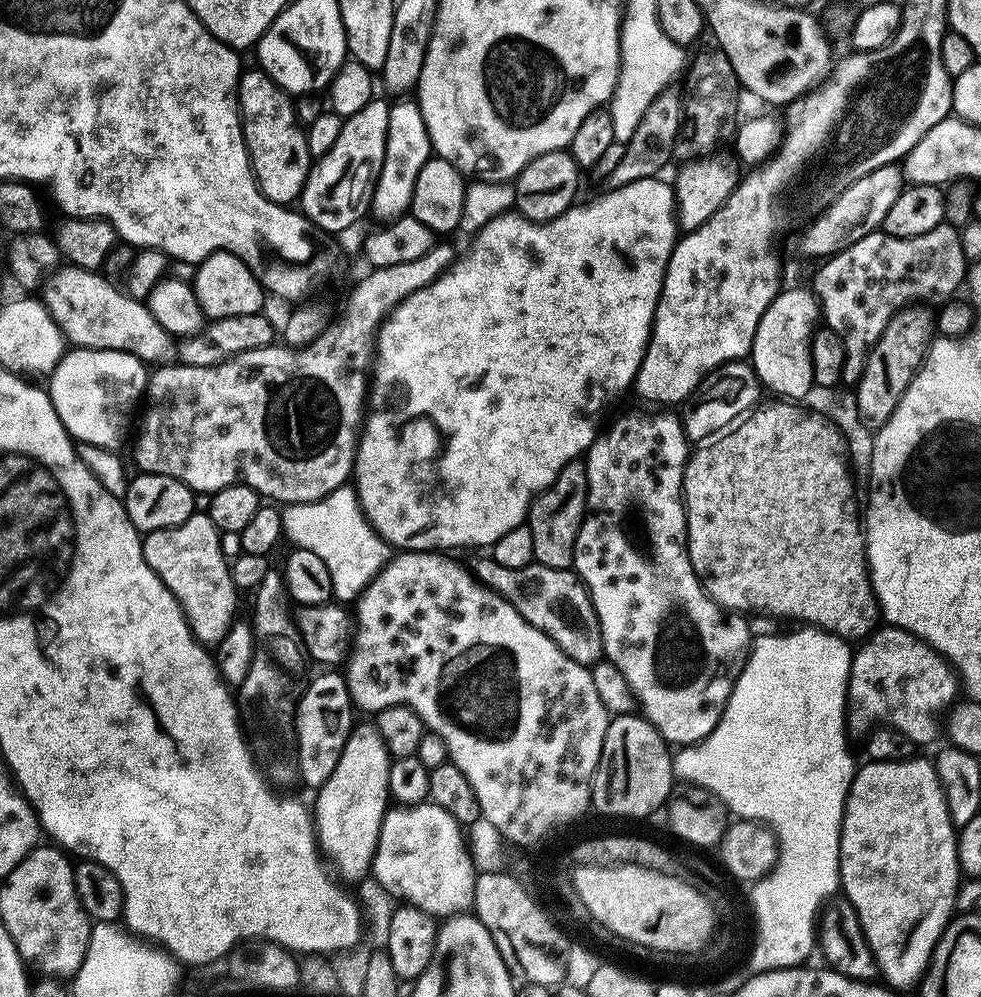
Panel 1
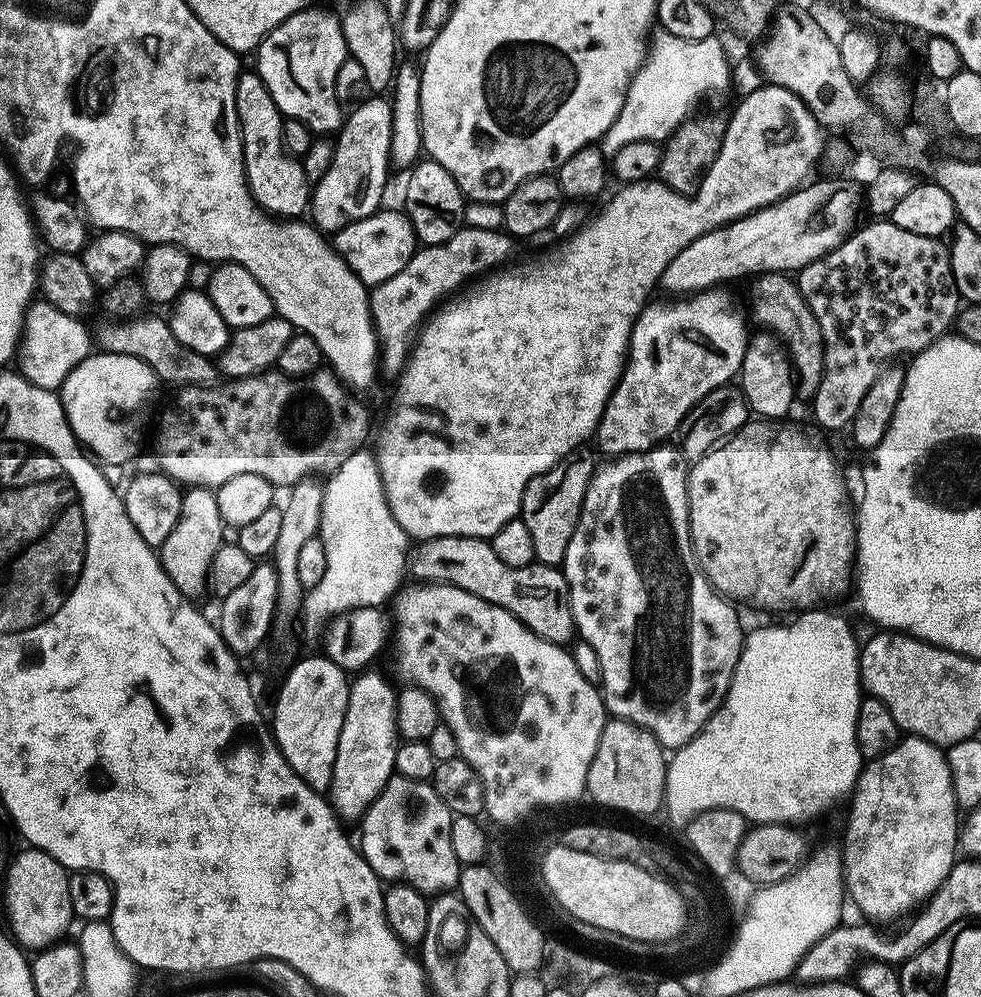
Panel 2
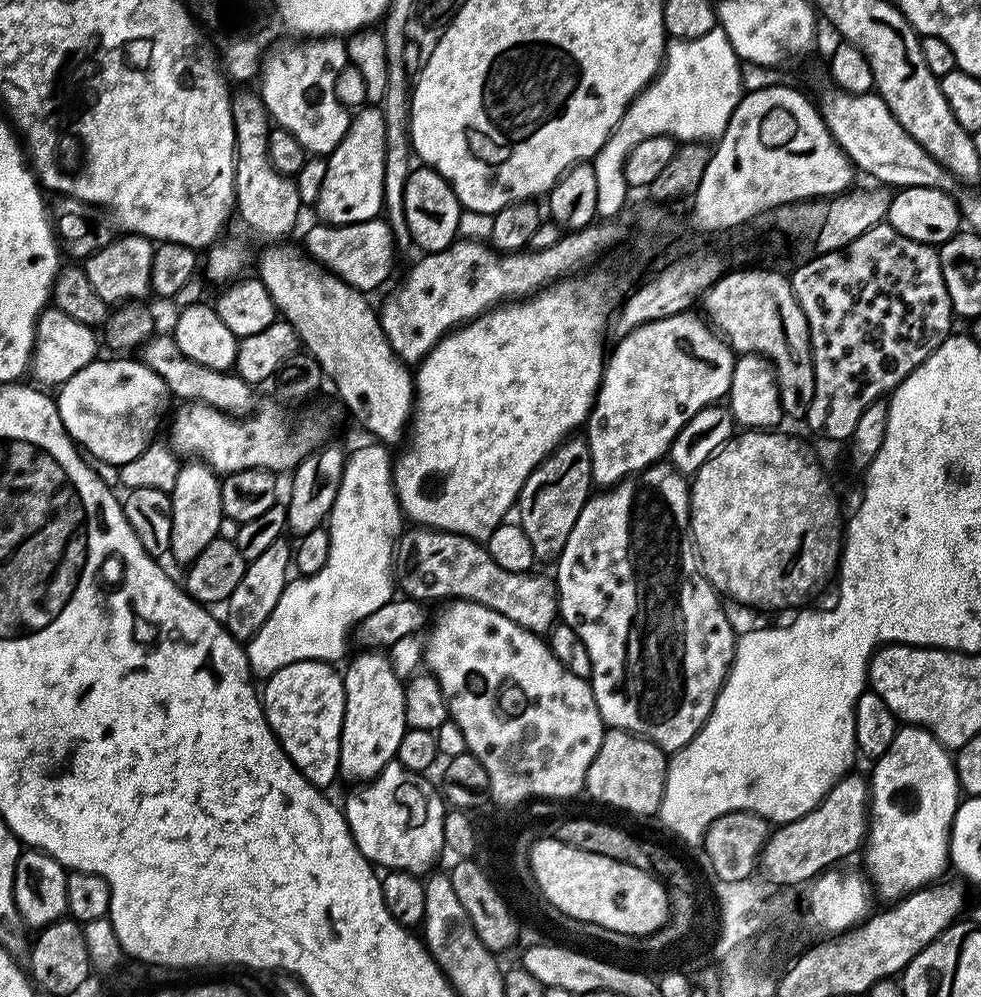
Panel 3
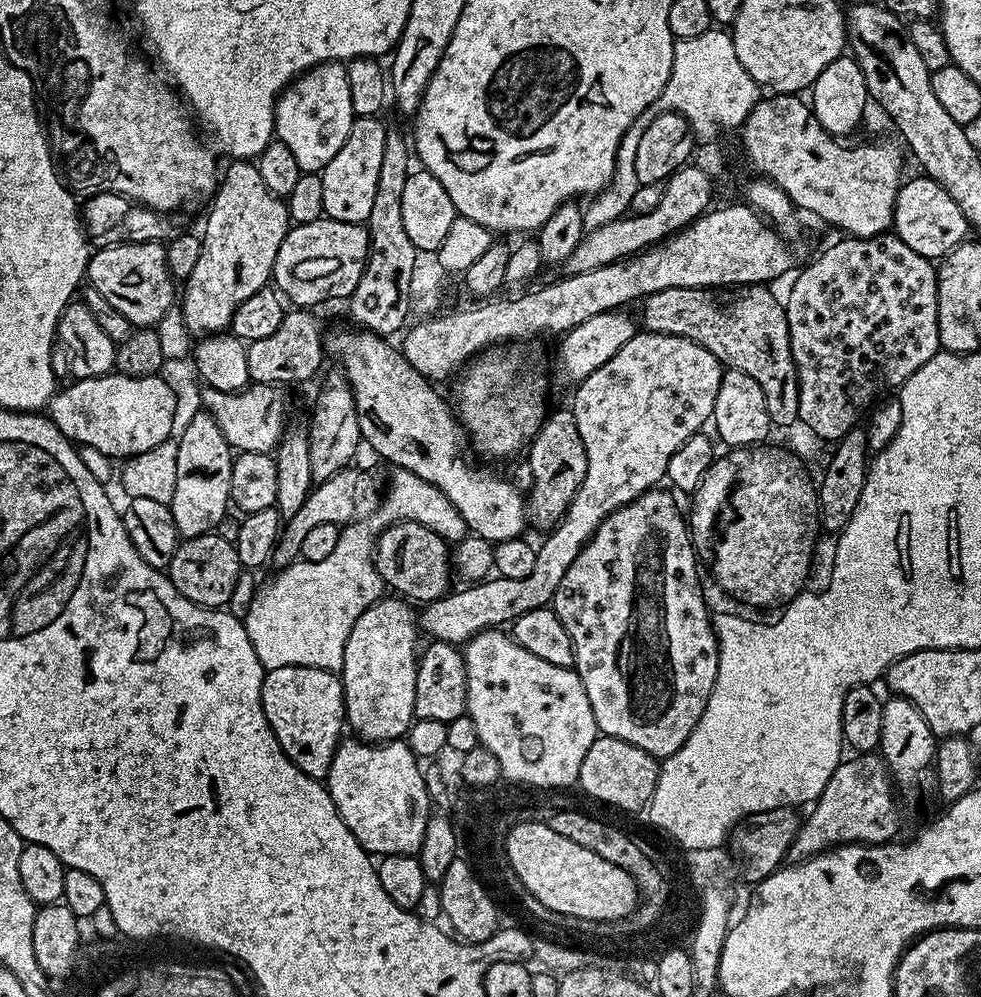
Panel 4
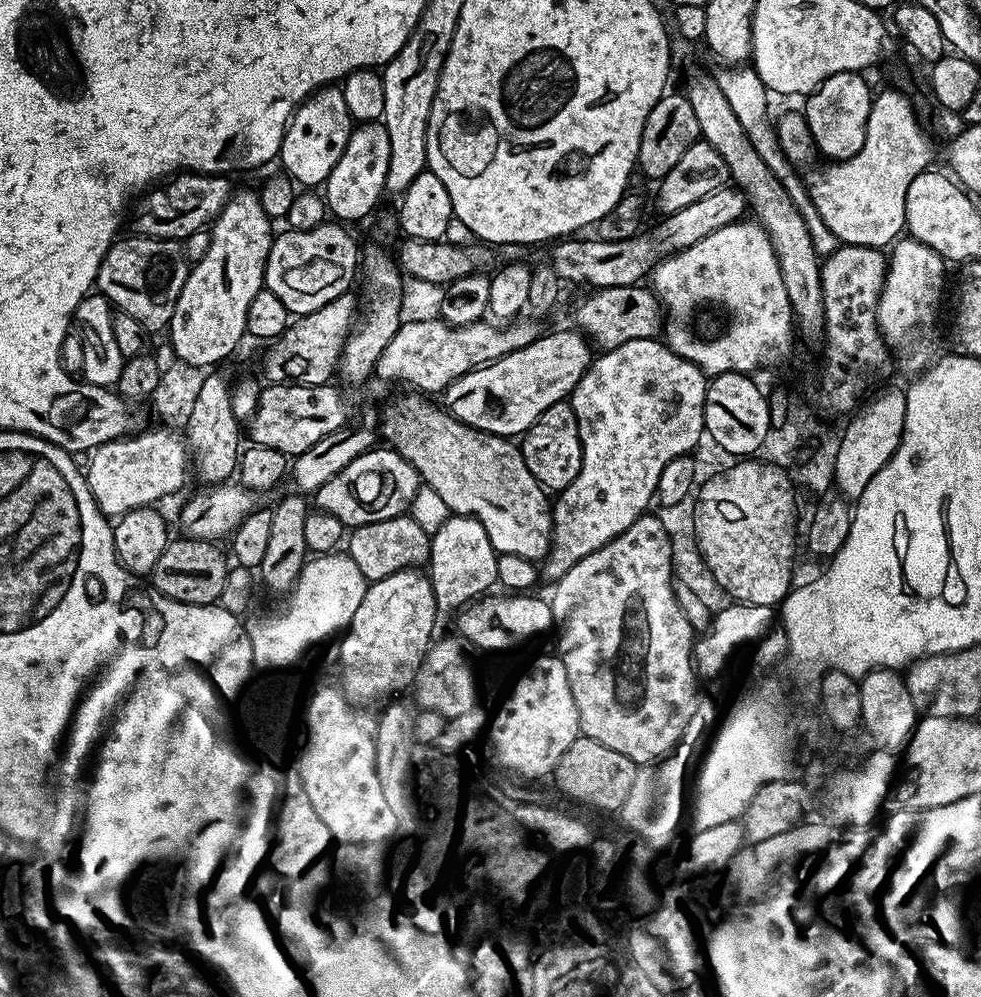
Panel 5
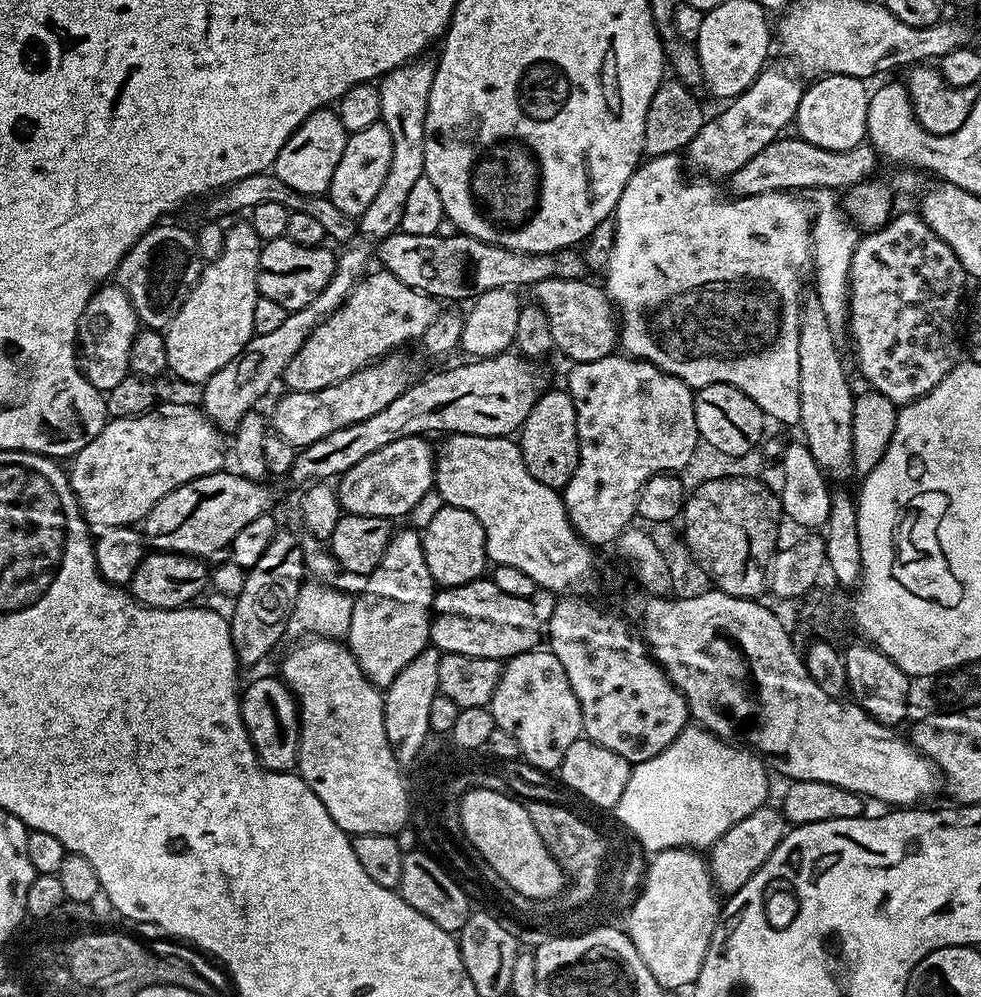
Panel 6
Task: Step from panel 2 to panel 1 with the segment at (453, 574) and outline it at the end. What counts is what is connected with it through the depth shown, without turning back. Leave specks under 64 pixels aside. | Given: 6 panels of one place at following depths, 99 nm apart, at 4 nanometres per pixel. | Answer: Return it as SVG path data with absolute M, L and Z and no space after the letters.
M485 558L477 562L474 576L480 584L510 602L510 606L514 606L514 610L518 610L518 614L530 622L530 626L545 632L574 662L592 666L601 659L602 645L596 613L592 610L587 589L575 571L535 562L521 568L507 568L496 560Z

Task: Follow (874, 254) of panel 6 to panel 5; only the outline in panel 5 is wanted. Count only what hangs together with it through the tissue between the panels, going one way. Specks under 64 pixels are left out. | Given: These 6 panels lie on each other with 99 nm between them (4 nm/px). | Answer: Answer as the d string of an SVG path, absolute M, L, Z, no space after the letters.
M911 238L897 239L888 256L888 273L876 307L876 325L880 327L897 369L919 374L937 359L936 319L944 300L944 267L946 261L930 246Z

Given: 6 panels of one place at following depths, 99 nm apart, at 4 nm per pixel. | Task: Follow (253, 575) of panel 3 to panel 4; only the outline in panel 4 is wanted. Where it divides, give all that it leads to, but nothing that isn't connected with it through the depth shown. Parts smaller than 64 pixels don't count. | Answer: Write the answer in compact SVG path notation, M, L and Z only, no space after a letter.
M356 466L342 469L330 479L313 487L296 515L283 523L280 537L276 541L269 560L271 567L274 566L273 569L276 570L291 567L299 559L302 541L312 527L325 522L343 526L361 517L363 513L372 515L379 504L383 490L384 480L382 476L381 478L375 477L370 471L356 468Z

